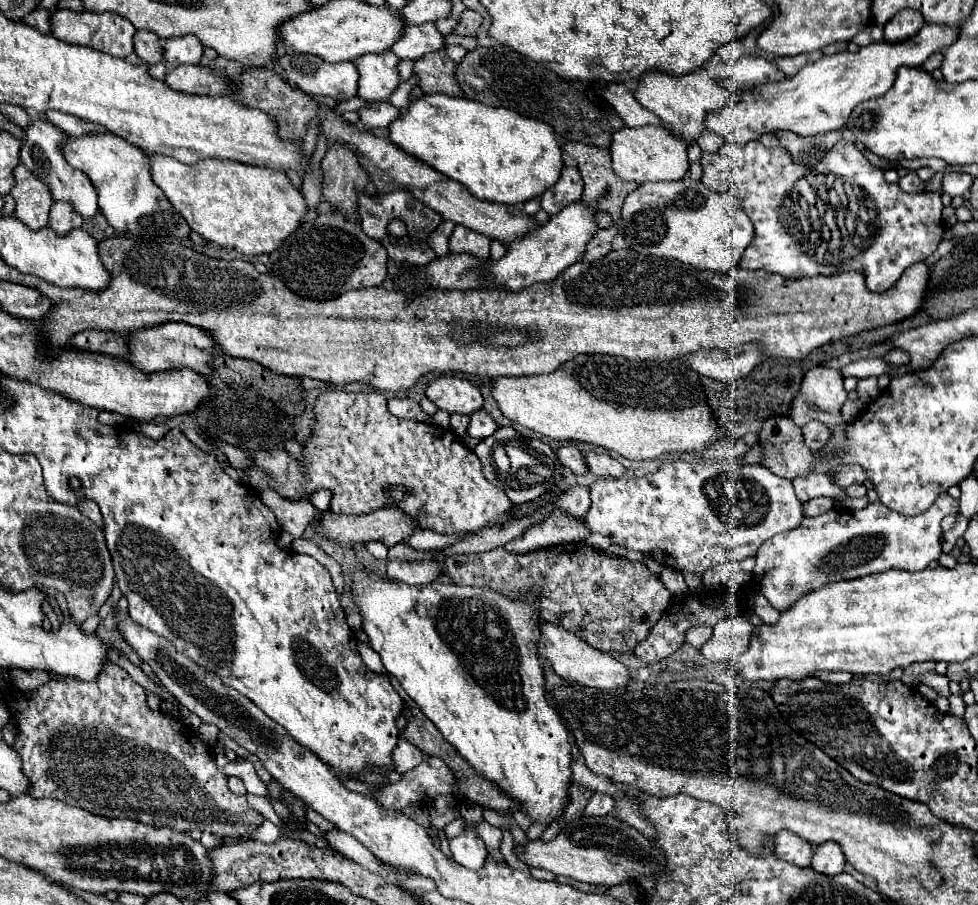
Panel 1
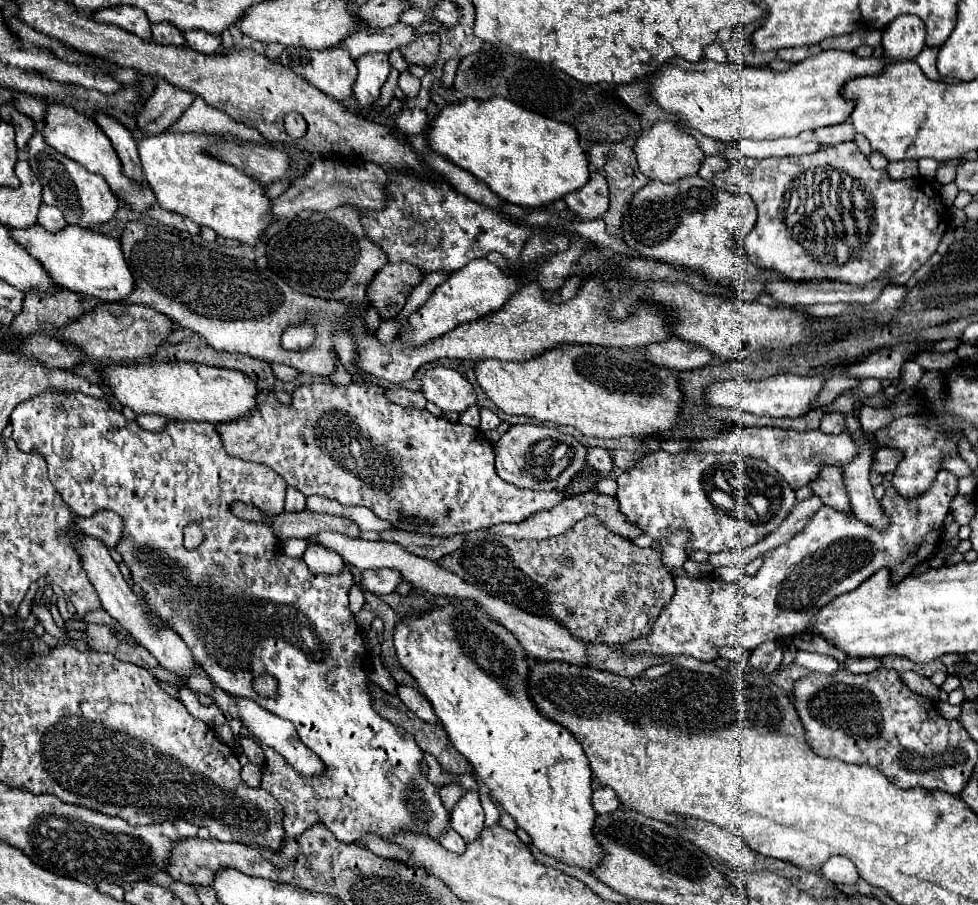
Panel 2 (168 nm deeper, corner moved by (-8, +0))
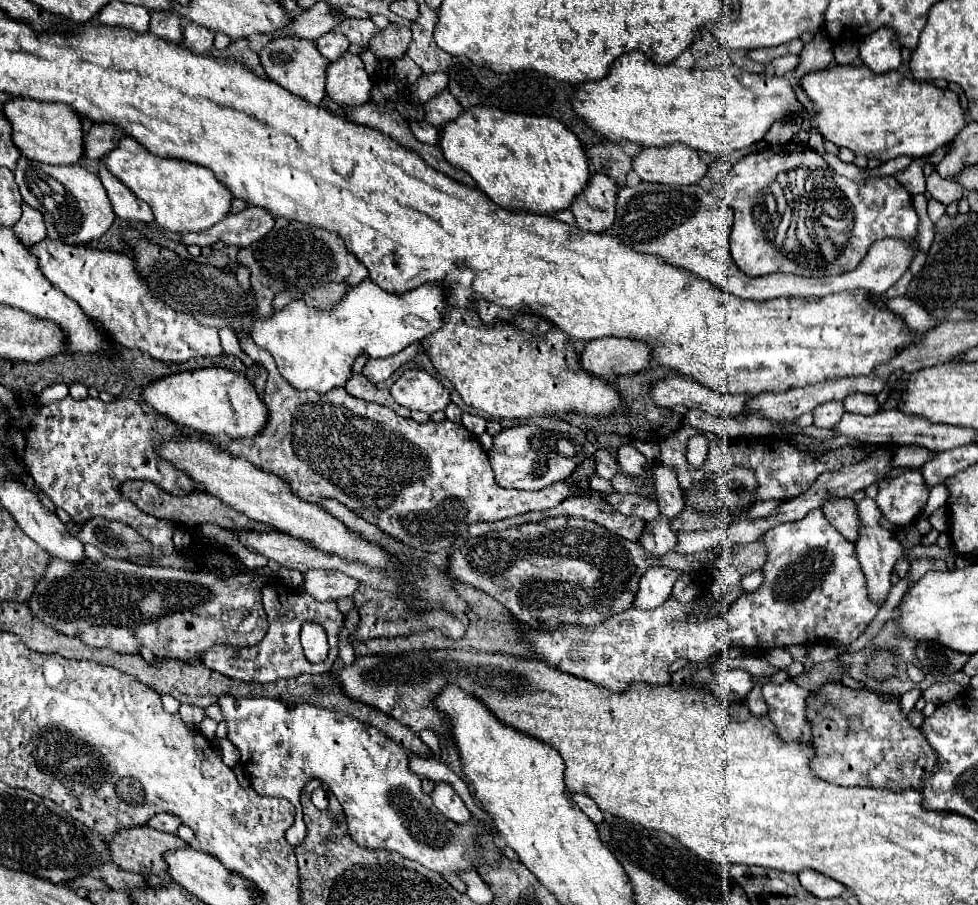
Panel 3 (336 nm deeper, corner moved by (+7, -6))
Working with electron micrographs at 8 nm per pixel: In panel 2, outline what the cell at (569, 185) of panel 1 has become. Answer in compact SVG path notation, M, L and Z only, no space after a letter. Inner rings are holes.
M592 172L586 186L576 192L570 192L566 198L568 208L580 220L594 220L600 218L608 210L608 184L600 172Z

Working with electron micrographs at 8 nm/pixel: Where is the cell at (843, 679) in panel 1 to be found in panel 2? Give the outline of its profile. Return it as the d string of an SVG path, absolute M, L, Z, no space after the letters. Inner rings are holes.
M798 652L794 664L800 664L812 672L836 672L840 668L840 664L832 656L816 652Z

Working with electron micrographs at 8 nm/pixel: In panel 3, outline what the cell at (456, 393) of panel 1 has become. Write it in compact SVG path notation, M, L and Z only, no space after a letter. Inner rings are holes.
M419 368L405 370L391 386L391 396L397 404L427 414L445 410L451 404L449 390L443 388L435 376Z

